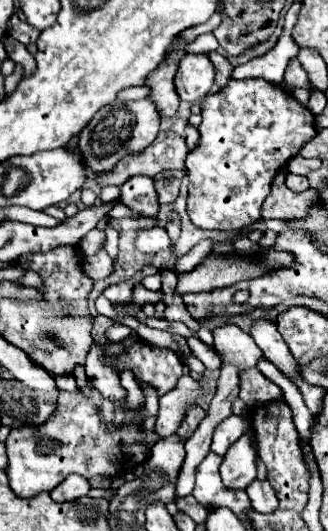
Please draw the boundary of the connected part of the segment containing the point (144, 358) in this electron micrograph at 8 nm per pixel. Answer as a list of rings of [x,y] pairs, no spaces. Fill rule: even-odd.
[[[138,341],[128,347],[126,353],[114,361],[114,365],[118,371],[134,371],[136,381],[154,385],[160,395],[172,389],[182,377],[182,361],[178,355],[170,349],[158,349],[146,341]]]

